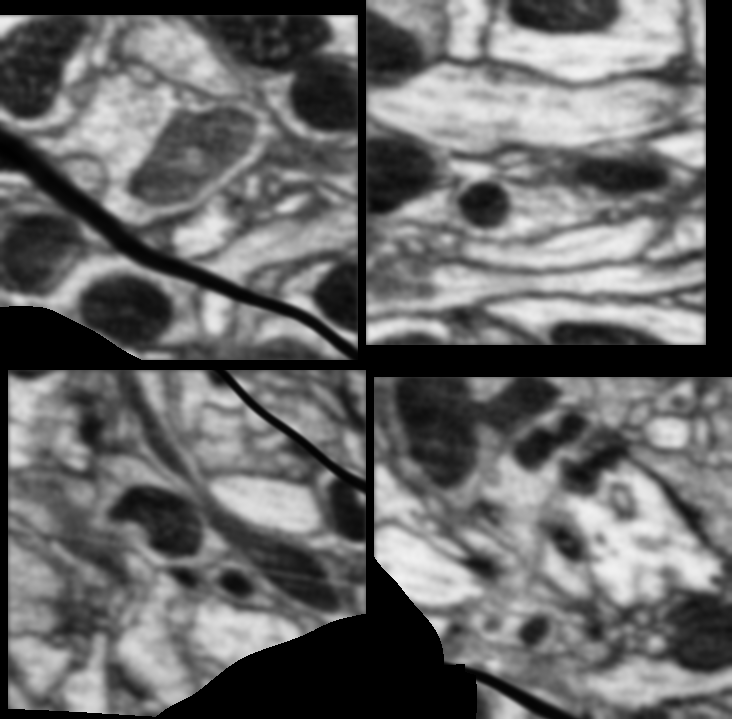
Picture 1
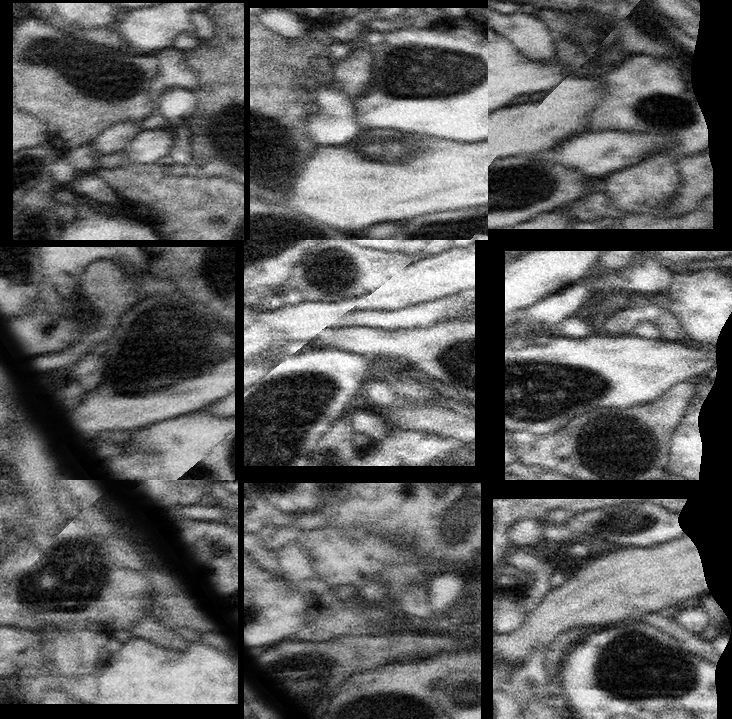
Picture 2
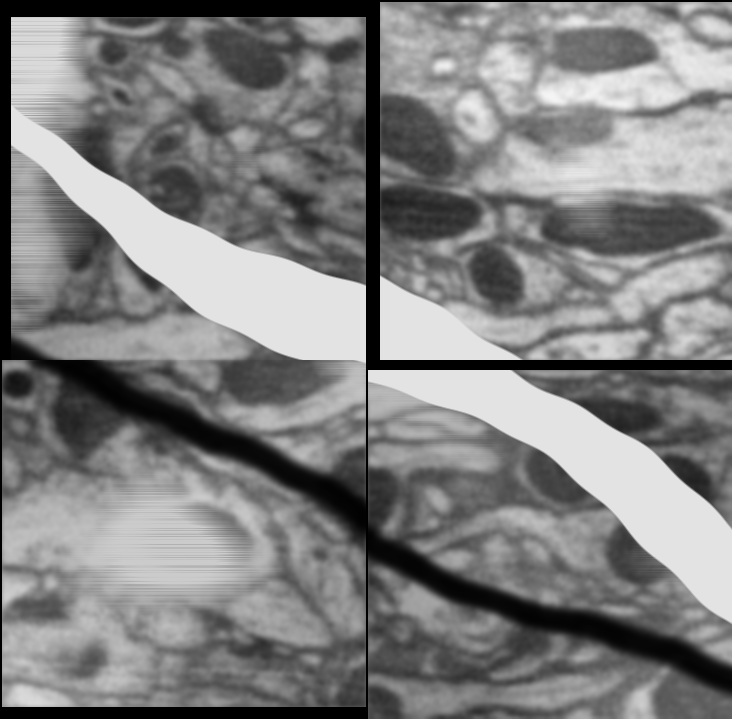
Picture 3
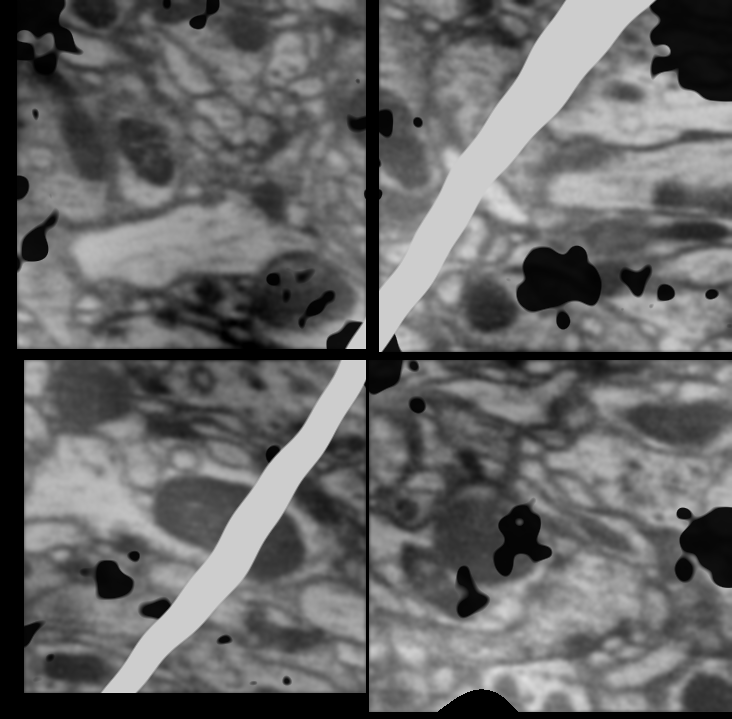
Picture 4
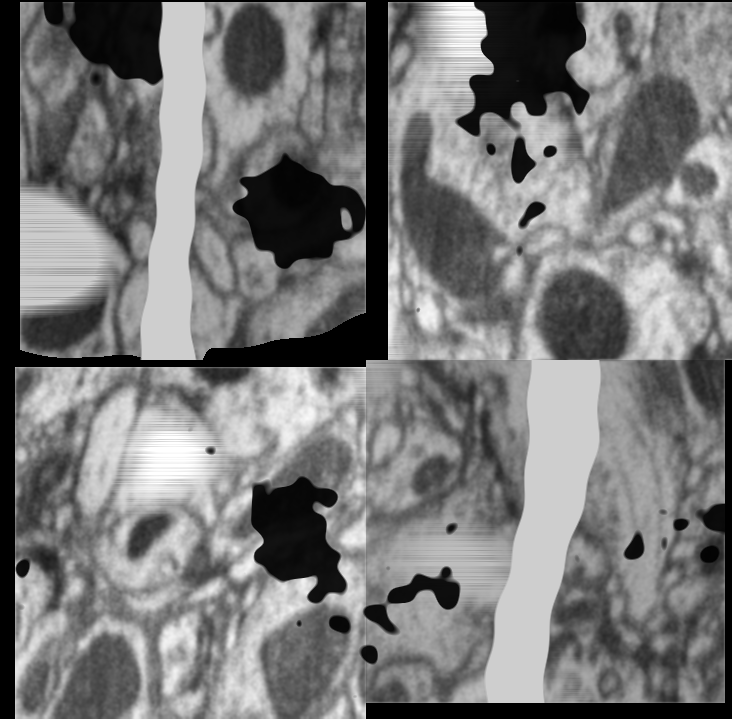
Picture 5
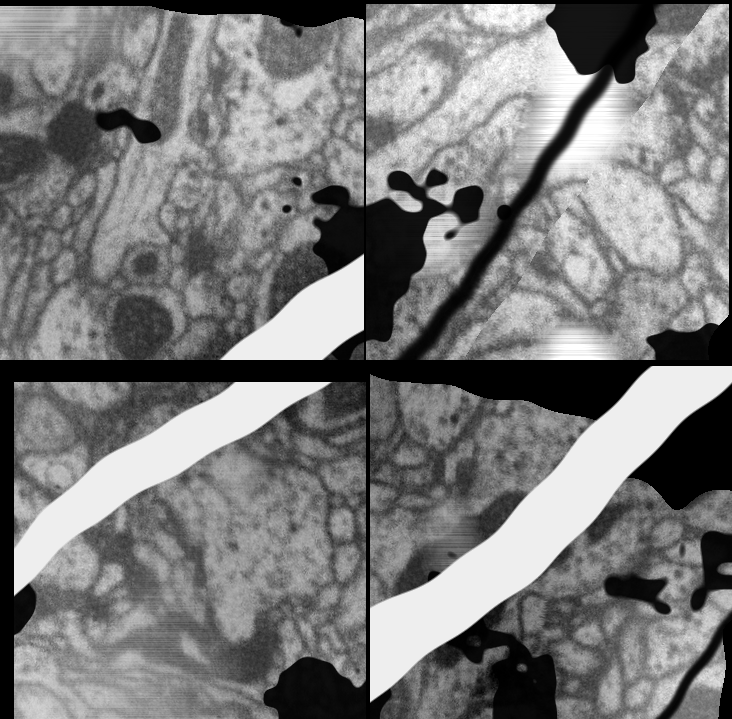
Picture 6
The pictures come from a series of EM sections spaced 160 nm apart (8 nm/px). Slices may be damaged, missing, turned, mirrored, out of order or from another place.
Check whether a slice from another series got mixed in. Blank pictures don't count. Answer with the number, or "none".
6

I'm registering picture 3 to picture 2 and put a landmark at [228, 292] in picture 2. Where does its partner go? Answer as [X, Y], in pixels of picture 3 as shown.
[392, 257]

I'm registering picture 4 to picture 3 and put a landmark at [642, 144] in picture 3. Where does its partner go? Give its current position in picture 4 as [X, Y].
[637, 174]

